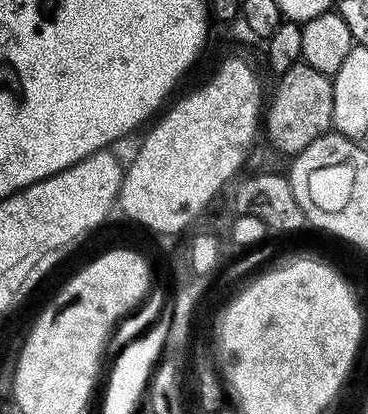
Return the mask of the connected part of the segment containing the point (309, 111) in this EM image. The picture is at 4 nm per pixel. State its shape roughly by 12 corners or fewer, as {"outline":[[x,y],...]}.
{"outline":[[299,61],[279,76],[268,139],[293,157],[331,130],[333,80]]}

